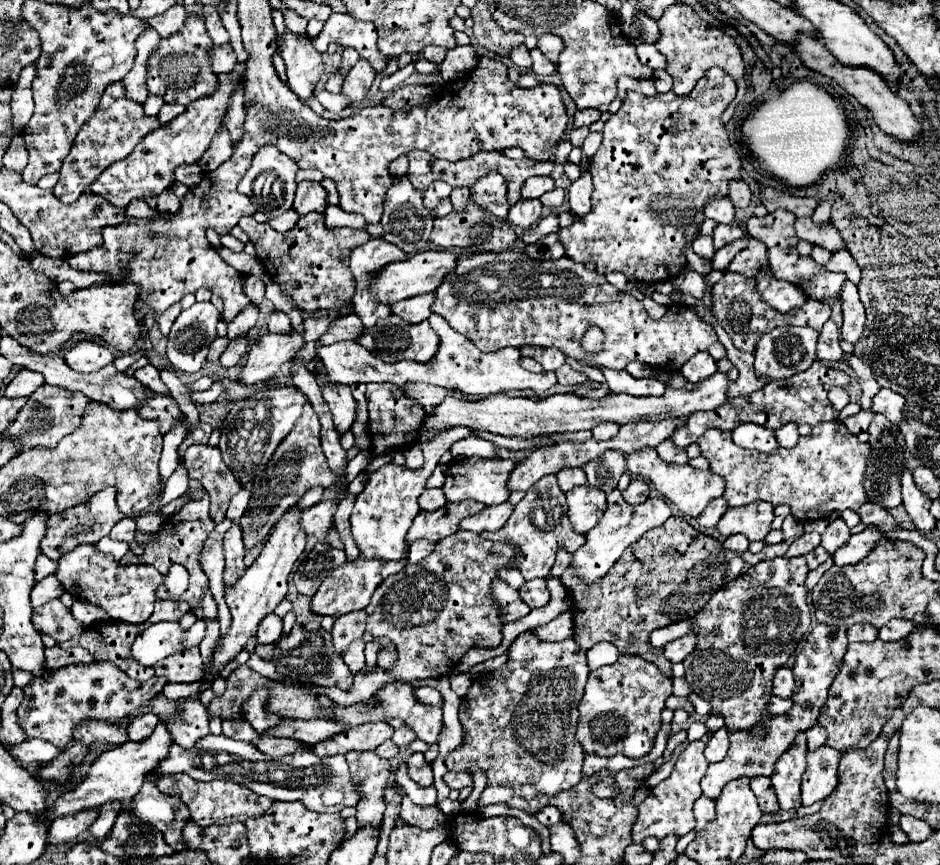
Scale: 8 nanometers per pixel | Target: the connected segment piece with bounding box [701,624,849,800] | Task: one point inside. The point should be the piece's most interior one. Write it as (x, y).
(819, 661)

